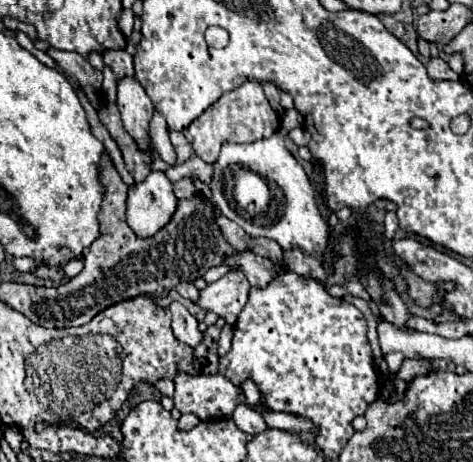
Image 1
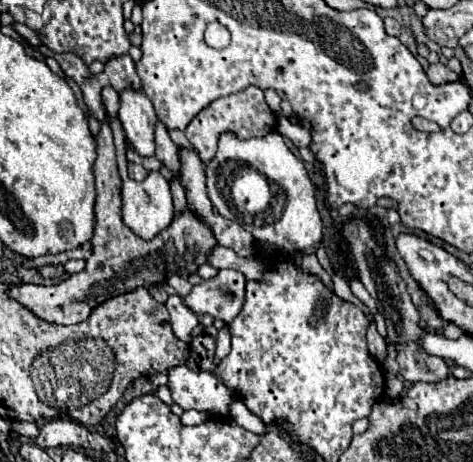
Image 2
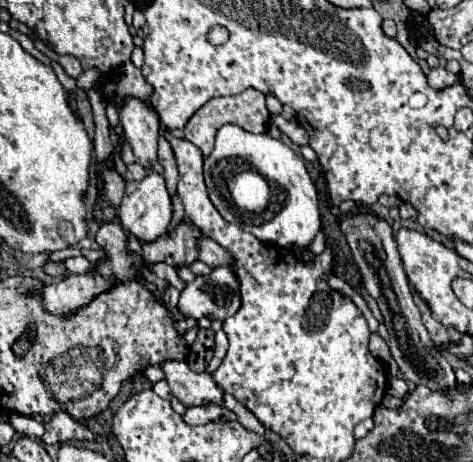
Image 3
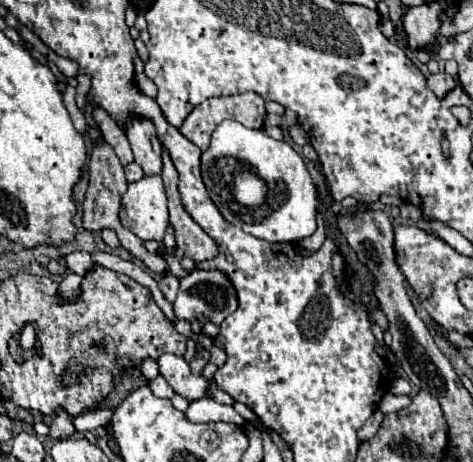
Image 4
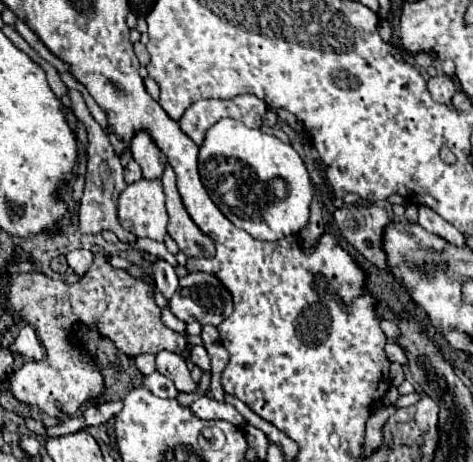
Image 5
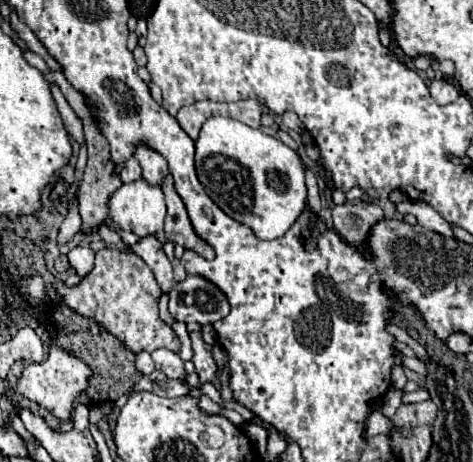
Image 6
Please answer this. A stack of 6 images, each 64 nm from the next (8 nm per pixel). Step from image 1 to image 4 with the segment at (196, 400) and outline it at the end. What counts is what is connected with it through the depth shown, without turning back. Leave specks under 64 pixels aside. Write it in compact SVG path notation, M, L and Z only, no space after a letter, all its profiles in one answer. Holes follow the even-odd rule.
M162 354L158 358L158 366L160 366L160 374L168 380L172 390L182 398L186 398L188 402L208 396L210 380L206 380L202 374L200 376L192 374L184 358L174 354Z

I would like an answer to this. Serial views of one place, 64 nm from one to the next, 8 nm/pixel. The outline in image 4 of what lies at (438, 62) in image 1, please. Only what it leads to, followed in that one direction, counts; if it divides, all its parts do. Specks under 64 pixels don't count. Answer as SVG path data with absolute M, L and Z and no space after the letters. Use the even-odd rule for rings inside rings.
M438 72L438 74L430 74L430 76L428 76L428 88L430 88L438 98L446 96L454 86L456 86L456 80L454 80L450 74L446 74L446 72Z

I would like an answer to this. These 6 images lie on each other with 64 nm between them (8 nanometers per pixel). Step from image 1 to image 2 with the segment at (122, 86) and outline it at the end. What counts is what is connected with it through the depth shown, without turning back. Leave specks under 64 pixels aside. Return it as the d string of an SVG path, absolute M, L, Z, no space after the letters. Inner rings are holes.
M124 88L124 92L120 92L118 118L122 122L124 134L130 140L132 148L140 156L152 156L154 154L156 112L148 96L144 96L142 90Z

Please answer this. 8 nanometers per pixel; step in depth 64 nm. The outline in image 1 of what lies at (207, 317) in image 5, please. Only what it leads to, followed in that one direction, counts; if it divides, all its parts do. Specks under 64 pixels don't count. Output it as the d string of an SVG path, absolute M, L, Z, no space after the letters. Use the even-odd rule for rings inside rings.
M230 270L218 282L208 284L206 290L200 292L198 306L204 310L212 310L222 316L230 326L238 320L244 304L248 302L250 284L240 270Z

